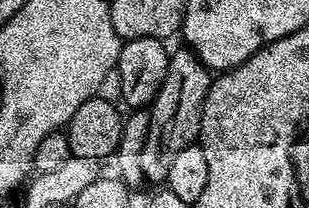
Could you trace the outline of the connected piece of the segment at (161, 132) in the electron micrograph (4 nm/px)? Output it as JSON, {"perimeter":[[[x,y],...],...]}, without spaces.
{"perimeter":[[[189,49],[174,51],[170,56],[168,73],[156,93],[148,110],[150,113],[150,128],[148,141],[144,141],[144,153],[141,154],[140,165],[144,168],[146,183],[165,184],[168,169],[172,161],[189,143],[198,138],[202,106],[208,97],[208,89],[212,82],[211,72],[203,65],[201,59]]]}

